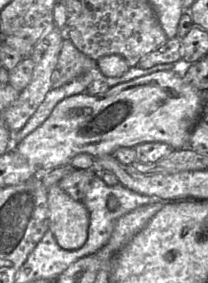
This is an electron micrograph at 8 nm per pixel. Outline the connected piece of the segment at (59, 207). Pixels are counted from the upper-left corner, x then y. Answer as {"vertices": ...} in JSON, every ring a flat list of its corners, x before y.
{"vertices":[[58,184,48,189,49,230,64,250,77,250,87,240,89,212,82,201,72,199]]}

